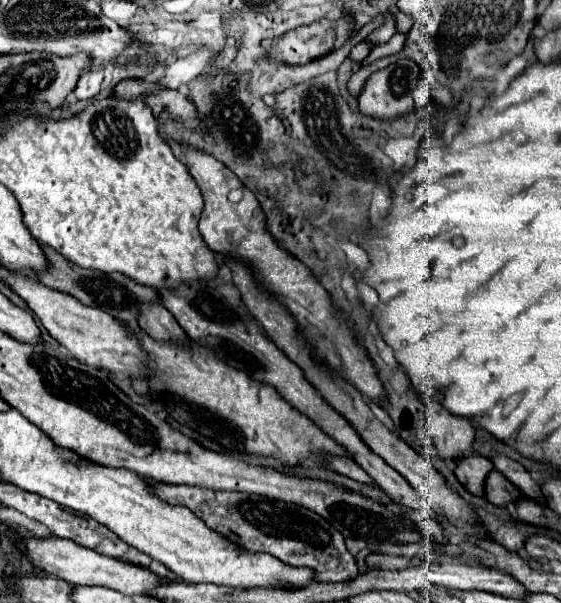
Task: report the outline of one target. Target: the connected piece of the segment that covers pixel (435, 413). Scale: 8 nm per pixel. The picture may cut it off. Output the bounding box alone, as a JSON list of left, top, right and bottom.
[426,392,476,462]

